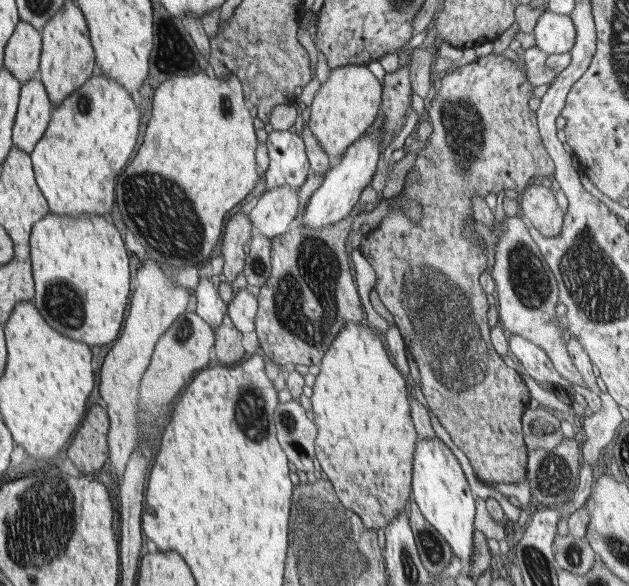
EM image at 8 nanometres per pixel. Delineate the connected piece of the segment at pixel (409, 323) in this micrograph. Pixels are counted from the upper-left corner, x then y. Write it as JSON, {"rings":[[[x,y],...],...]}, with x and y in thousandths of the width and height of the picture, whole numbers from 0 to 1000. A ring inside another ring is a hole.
{"rings":[[[784,90],[720,118],[701,135],[701,145],[682,189],[677,189],[688,229],[679,249],[660,251],[660,273],[652,294],[666,299],[666,307],[653,311],[647,324],[641,323],[638,336],[631,336],[634,345],[609,346],[603,387],[580,401],[571,425],[598,462],[599,485],[593,495],[606,502],[606,515],[628,541],[644,589],[663,616],[671,669],[692,715],[698,715],[698,722],[715,739],[719,754],[744,780],[762,819],[768,824],[825,824],[836,817],[839,788],[828,710],[849,686],[838,643],[806,625],[779,580],[774,553],[779,520],[762,485],[762,473],[774,456],[774,433],[765,406],[749,394],[744,381],[754,377],[749,355],[752,333],[771,338],[777,329],[793,333],[798,324],[817,324],[830,333],[841,314],[844,292],[851,295],[851,288],[841,288],[841,268],[822,268],[831,230],[835,237],[859,232],[852,191],[841,186],[841,169],[849,166],[851,147],[820,106]],[[650,340],[665,345],[669,360],[642,367],[638,343]]]}

